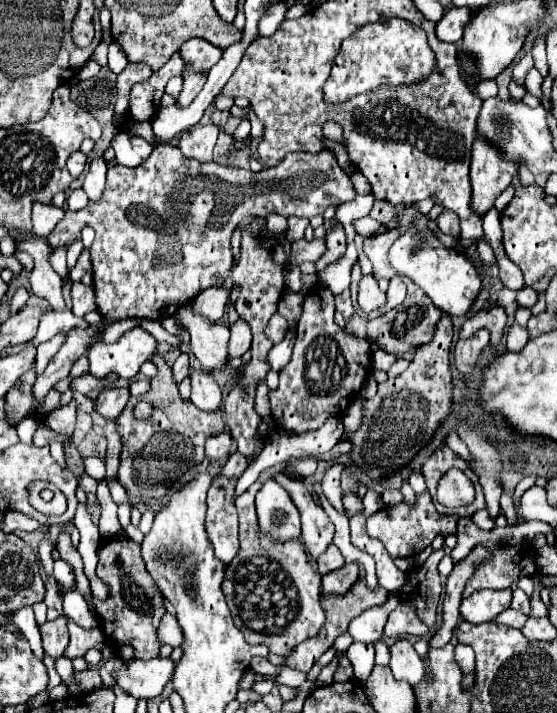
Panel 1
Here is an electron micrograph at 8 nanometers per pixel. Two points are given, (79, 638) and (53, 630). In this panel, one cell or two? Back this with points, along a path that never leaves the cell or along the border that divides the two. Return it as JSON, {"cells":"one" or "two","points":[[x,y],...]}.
{"cells":"two","points":[[63,655],[69,643],[68,621],[70,620]]}

